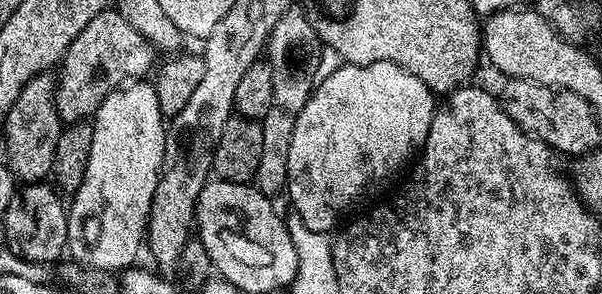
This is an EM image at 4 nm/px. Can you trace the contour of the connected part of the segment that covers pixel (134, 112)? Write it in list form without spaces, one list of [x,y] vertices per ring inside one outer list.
[[[131,80],[110,93],[95,112],[92,125],[94,131],[88,172],[84,172],[84,184],[73,191],[71,198],[74,199],[68,202],[66,249],[69,257],[81,265],[121,272],[133,267],[138,253],[144,250],[152,200],[162,171],[168,126],[160,112],[160,100],[156,100],[153,85],[146,80]]]

